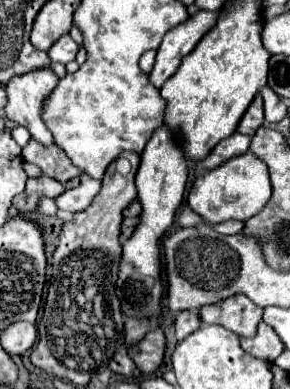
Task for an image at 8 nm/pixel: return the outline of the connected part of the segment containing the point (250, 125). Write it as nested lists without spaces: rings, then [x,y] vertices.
[[[257,93],[255,99],[253,99],[253,103],[245,111],[245,115],[241,117],[237,131],[243,133],[243,135],[255,135],[255,131],[263,125],[263,121],[265,121],[265,117],[263,117],[263,99]]]

